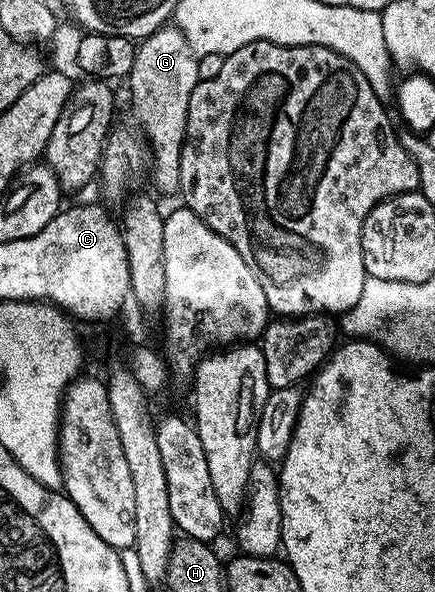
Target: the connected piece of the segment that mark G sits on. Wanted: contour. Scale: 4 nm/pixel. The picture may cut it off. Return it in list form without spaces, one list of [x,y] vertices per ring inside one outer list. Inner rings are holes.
[[[165,25],[136,43],[134,65],[126,76],[126,84],[132,90],[132,107],[136,110],[135,122],[142,128],[150,148],[150,179],[152,175],[153,185],[168,195],[175,196],[180,189],[180,154],[186,137],[190,93],[201,80],[199,64],[180,28]]]

